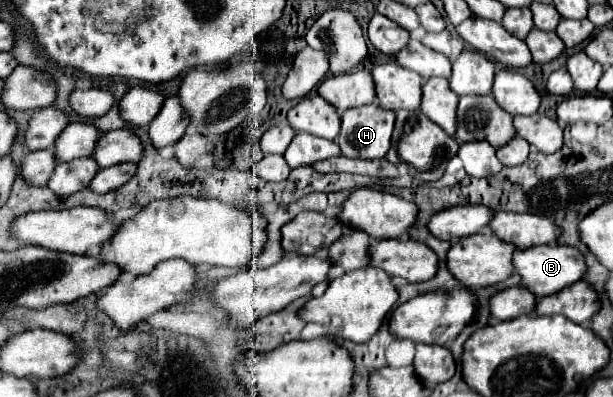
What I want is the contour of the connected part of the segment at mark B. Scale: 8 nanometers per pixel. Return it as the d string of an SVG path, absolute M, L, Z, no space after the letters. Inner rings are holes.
M545 244L545 246L531 246L527 250L517 250L513 256L513 266L515 272L521 276L521 284L531 290L537 298L557 294L559 290L573 286L575 282L583 280L587 272L587 264L581 256L571 256L569 246L559 246L559 244Z

